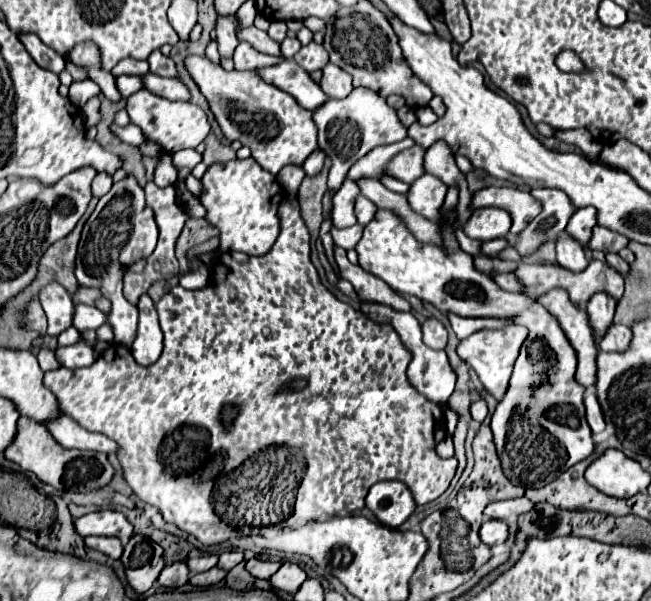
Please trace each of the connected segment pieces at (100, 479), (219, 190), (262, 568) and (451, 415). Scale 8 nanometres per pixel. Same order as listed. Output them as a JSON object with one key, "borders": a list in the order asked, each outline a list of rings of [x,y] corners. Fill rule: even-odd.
{"borders":[[[[26,416],[18,420],[18,432],[14,442],[8,446],[4,456],[16,464],[20,464],[24,470],[34,472],[42,482],[50,484],[56,490],[66,492],[92,492],[100,490],[110,484],[114,478],[114,466],[110,464],[108,456],[102,452],[88,452],[88,450],[68,450],[60,446],[52,434],[48,434],[48,428],[44,424],[38,424]]],[[[236,158],[208,166],[200,182],[200,202],[206,208],[206,220],[220,230],[220,250],[236,250],[254,256],[266,254],[280,234],[278,208],[284,200],[284,190],[276,176],[268,174],[268,170],[264,170],[254,158]]],[[[256,558],[246,562],[246,570],[254,578],[270,578],[278,568],[280,568],[280,562],[264,562],[264,560],[256,560]]],[[[444,406],[444,420],[446,420],[446,430],[448,430],[448,434],[452,434],[452,432],[456,430],[458,420],[460,420],[460,414],[458,414],[456,410]]]]}

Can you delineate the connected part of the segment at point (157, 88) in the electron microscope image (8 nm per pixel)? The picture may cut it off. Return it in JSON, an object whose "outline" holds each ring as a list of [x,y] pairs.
{"outline":[[[146,74],[146,76],[142,76],[142,80],[144,80],[146,90],[150,90],[162,98],[182,100],[182,102],[190,100],[190,90],[176,78],[162,78],[156,74]]]}

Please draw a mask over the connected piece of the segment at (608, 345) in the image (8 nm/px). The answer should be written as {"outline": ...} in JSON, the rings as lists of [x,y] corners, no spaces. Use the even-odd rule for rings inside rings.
{"outline":[[[614,324],[606,332],[606,336],[600,340],[600,348],[604,352],[624,352],[624,350],[628,350],[630,342],[632,342],[630,328],[622,326],[622,324]]]}

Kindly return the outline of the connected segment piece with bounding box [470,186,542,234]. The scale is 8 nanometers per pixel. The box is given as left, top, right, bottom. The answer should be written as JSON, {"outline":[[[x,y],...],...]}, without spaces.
{"outline":[[[482,188],[478,192],[472,194],[472,202],[470,208],[482,208],[482,206],[496,206],[506,210],[512,216],[512,234],[518,234],[520,230],[524,230],[528,226],[528,222],[532,218],[536,218],[536,214],[540,214],[542,206],[536,198],[532,198],[532,194],[528,190],[520,190],[520,188]]]}

